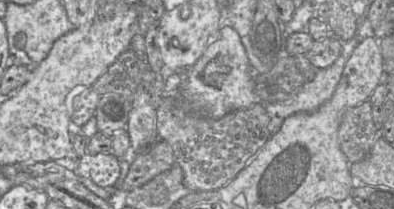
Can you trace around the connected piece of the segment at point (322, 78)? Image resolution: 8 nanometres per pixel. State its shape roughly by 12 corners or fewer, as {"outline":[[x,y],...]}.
{"outline":[[341,41],[337,60],[317,69],[294,97],[263,103],[272,136],[289,116],[313,112],[331,99],[359,42]]}

